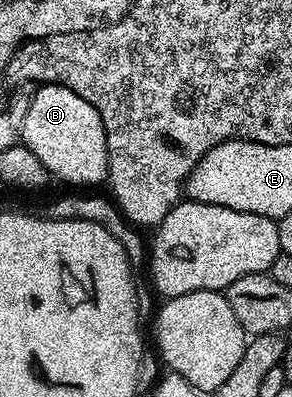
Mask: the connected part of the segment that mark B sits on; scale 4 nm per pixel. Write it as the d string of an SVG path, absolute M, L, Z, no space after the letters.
M44 83L34 88L31 104L25 113L21 132L22 146L37 153L37 161L47 170L48 176L64 179L67 183L99 183L107 179L107 142L105 129L97 109L85 101L85 97L77 97L73 89L61 87L58 83Z

